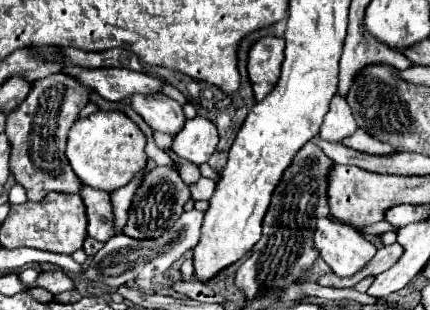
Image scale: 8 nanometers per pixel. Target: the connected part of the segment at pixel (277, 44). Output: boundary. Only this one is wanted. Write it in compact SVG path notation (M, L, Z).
M261 38L249 50L247 68L257 100L263 100L275 88L285 58L283 50L285 50L283 38Z

